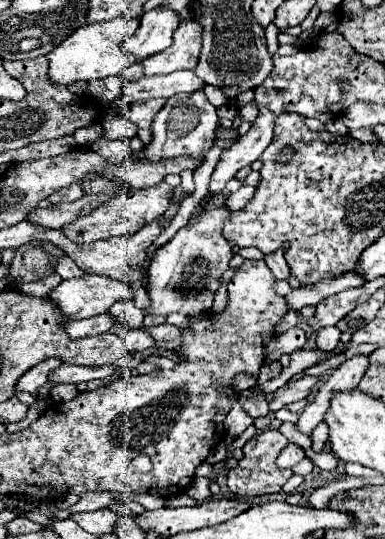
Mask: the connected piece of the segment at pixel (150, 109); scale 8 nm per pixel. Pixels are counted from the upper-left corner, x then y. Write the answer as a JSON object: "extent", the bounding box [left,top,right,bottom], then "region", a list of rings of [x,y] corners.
{"extent":[127,99,163,147],"region":[[[151,99],[151,101],[141,101],[141,103],[131,103],[127,117],[139,127],[139,139],[147,147],[151,139],[151,123],[157,115],[157,111],[163,107],[163,99]]]}

